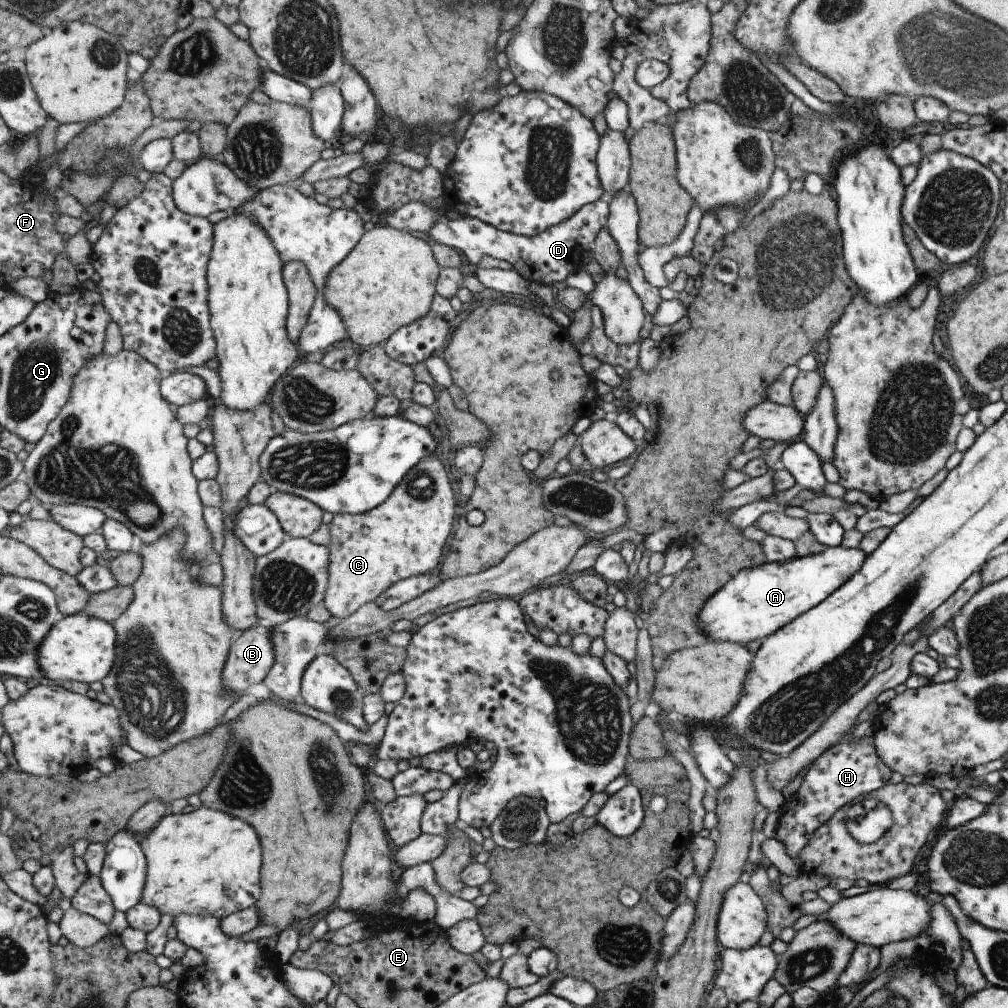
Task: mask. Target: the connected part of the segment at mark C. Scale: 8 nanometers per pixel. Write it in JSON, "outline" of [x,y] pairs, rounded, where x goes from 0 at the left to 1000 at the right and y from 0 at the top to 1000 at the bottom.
{"outline":[[[426,450],[420,458],[394,482],[389,493],[379,502],[363,510],[332,510],[326,518],[328,540],[326,546],[326,583],[322,589],[322,602],[332,613],[343,613],[357,605],[362,599],[374,596],[386,583],[394,577],[406,573],[416,573],[420,569],[428,569],[438,562],[441,542],[449,530],[453,505],[451,484],[447,482],[445,470],[434,450]]]}

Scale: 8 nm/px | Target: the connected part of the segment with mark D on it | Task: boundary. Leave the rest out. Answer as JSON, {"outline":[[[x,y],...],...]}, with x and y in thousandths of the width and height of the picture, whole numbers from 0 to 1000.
{"outline":[[[599,196],[579,203],[575,209],[560,220],[539,228],[531,234],[513,233],[491,226],[472,215],[455,213],[449,218],[439,214],[434,218],[430,228],[424,234],[432,242],[438,242],[456,248],[466,260],[466,266],[477,260],[479,254],[490,255],[506,261],[517,276],[525,281],[551,282],[557,280],[576,266],[578,254],[587,245],[592,230],[600,225],[604,202]]]}

